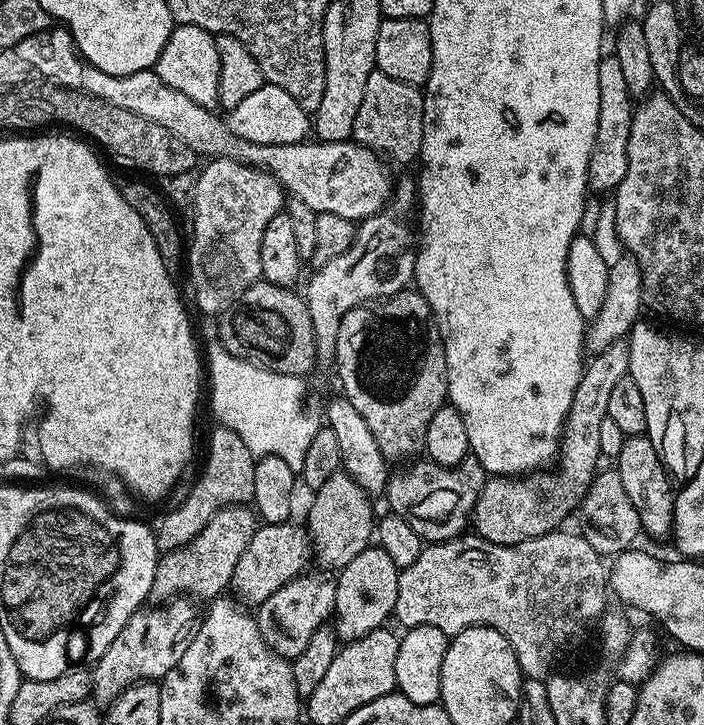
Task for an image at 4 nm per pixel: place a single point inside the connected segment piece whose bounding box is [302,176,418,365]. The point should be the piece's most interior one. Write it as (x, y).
(381, 262)

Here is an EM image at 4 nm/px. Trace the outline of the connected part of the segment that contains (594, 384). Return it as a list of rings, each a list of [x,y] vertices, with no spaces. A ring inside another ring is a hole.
[[[627,339],[616,340],[606,350],[595,353],[585,363],[584,373],[578,382],[578,390],[574,394],[574,402],[570,406],[568,423],[560,441],[558,453],[558,466],[554,470],[554,484],[542,484],[550,486],[550,496],[538,498],[540,504],[532,510],[524,512],[496,512],[492,510],[492,502],[477,502],[472,511],[470,521],[475,535],[486,542],[494,542],[502,546],[514,546],[518,542],[526,542],[530,538],[538,538],[547,532],[557,531],[560,524],[568,515],[575,513],[584,500],[586,490],[592,484],[592,477],[598,471],[596,463],[602,460],[600,455],[600,433],[602,422],[608,416],[610,406],[610,394],[614,391],[614,385],[622,382],[622,378],[628,375],[630,366],[630,350]]]

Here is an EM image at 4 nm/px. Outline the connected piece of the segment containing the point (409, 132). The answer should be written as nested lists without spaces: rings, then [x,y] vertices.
[[[372,72],[366,81],[362,106],[354,118],[352,140],[366,146],[371,152],[379,152],[389,161],[397,160],[400,164],[408,164],[419,157],[423,133],[423,91],[417,85],[398,82],[398,78],[390,78],[390,74]]]

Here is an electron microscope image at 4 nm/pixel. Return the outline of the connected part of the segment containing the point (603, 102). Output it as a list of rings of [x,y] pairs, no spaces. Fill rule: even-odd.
[[[615,54],[605,55],[598,66],[598,134],[594,138],[594,150],[590,154],[588,167],[588,186],[593,193],[615,193],[622,178],[626,178],[626,154],[633,111],[634,97],[630,90],[626,90],[622,66],[618,66]]]

